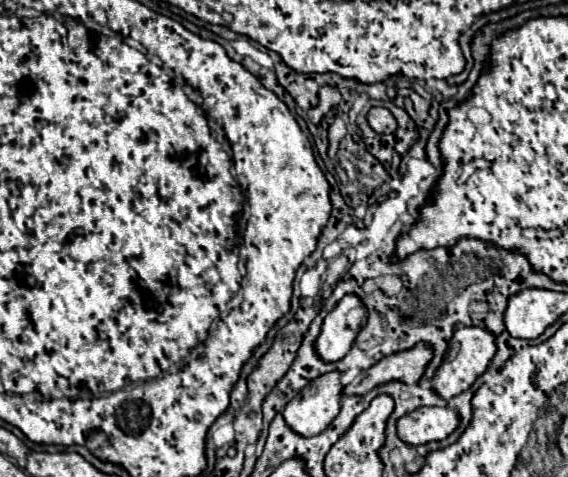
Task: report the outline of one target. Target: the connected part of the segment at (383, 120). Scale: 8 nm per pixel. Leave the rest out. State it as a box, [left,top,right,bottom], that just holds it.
[368,108,396,134]

